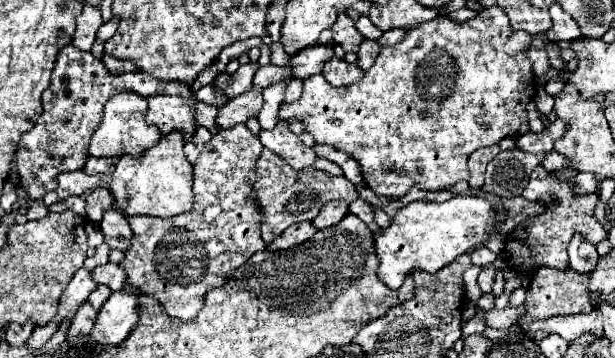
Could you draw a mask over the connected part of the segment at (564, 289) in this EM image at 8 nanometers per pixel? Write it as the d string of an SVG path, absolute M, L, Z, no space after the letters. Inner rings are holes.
M538 268L532 276L532 284L528 288L528 298L526 298L526 314L522 316L522 320L518 320L518 324L522 328L528 328L528 324L536 318L548 318L550 314L588 314L590 310L594 310L594 306L590 304L590 294L588 294L588 280L590 274L580 274L574 272L572 268L568 270L556 270L556 268Z

